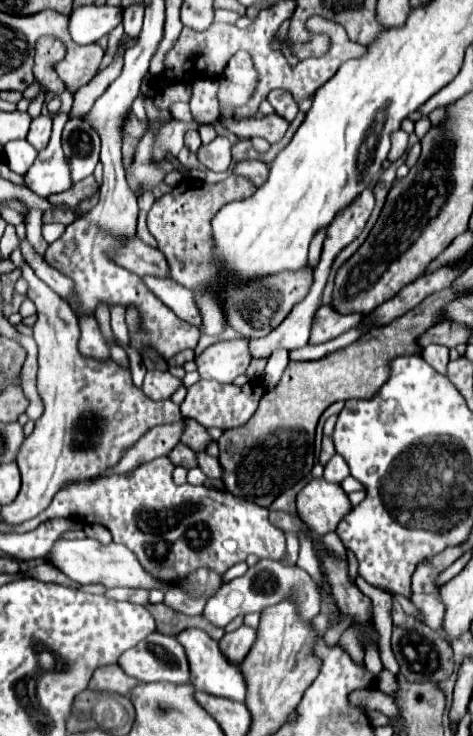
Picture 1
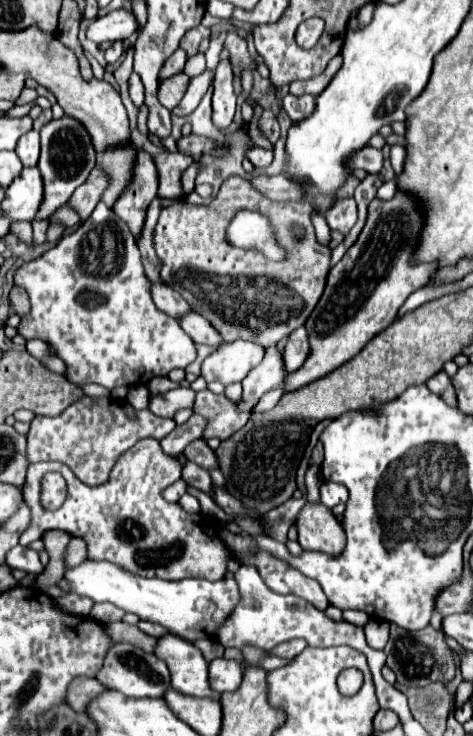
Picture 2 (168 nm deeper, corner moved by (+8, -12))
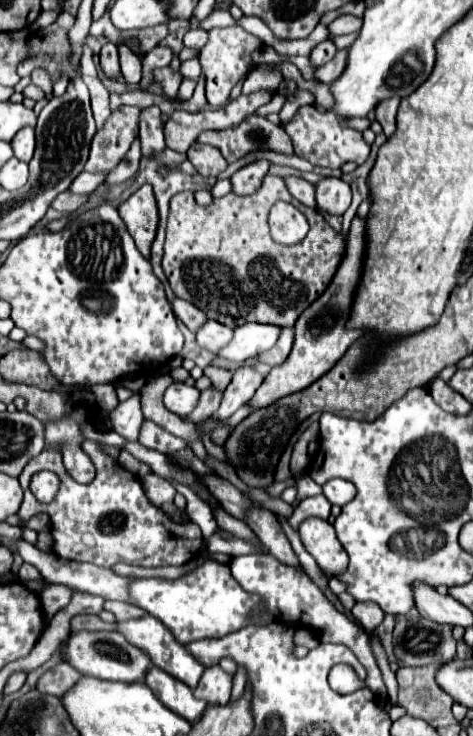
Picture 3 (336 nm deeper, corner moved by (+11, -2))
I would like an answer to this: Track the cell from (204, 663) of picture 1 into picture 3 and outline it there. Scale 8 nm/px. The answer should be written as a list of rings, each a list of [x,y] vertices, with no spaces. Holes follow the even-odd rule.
[[[145,614],[143,618],[137,618],[137,620],[117,622],[117,624],[115,624],[115,630],[117,630],[119,634],[123,634],[129,642],[133,642],[133,646],[137,646],[139,650],[143,650],[157,668],[161,668],[161,670],[165,670],[167,674],[171,674],[173,678],[185,682],[189,688],[195,688],[195,686],[197,686],[197,682],[199,682],[199,678],[201,678],[201,674],[203,674],[205,668],[185,650],[183,644],[179,644],[179,642],[173,638],[173,634],[165,628],[163,622],[159,622],[159,620],[153,618],[151,614]]]

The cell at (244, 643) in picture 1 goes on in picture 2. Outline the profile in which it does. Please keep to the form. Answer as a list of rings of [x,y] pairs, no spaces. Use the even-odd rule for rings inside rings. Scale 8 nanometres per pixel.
[[[216,658],[210,662],[210,684],[216,692],[236,690],[242,682],[242,664],[238,660]]]

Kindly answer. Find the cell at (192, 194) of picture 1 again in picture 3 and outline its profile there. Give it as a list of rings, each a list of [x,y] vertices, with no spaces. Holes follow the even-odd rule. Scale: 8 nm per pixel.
[[[267,174],[255,194],[237,196],[231,192],[207,208],[195,202],[193,192],[173,196],[163,270],[177,298],[195,304],[211,320],[229,328],[243,326],[245,322],[291,328],[301,312],[327,290],[341,264],[345,246],[347,234],[335,232],[319,210],[295,200],[285,188],[283,178]],[[277,200],[289,200],[307,216],[311,230],[303,242],[283,246],[271,240],[267,216]]]

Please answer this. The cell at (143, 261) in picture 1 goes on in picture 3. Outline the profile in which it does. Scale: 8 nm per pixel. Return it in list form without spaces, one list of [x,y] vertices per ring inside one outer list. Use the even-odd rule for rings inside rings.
[[[175,298],[173,310],[175,310],[177,318],[179,318],[193,334],[195,334],[195,332],[205,324],[205,320],[207,320],[207,316],[205,316],[197,306],[193,306],[191,302],[185,302],[185,300],[181,300],[181,298]]]

